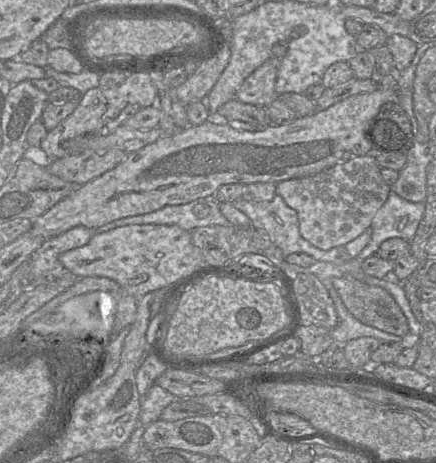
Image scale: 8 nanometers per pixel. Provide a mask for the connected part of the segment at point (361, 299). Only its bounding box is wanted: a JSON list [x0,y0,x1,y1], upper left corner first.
[332,275,410,341]

